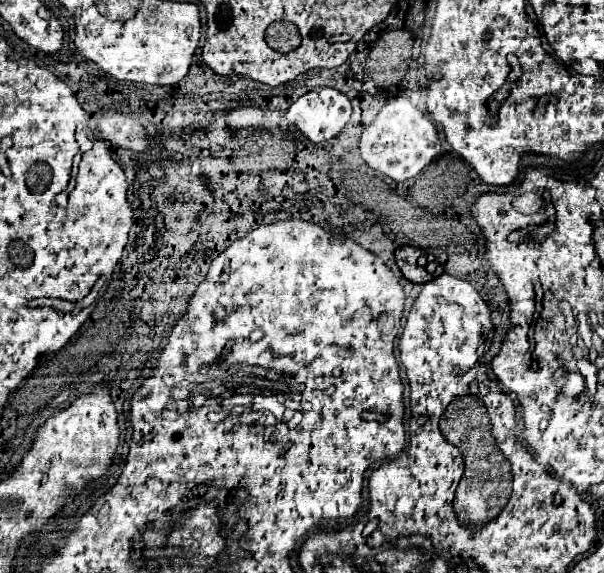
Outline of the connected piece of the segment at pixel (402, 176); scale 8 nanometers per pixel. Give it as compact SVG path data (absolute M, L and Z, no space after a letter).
M405 96L391 98L377 118L365 126L359 138L359 154L361 158L375 170L381 172L395 182L409 180L417 176L441 150L439 132L427 114L417 110Z

